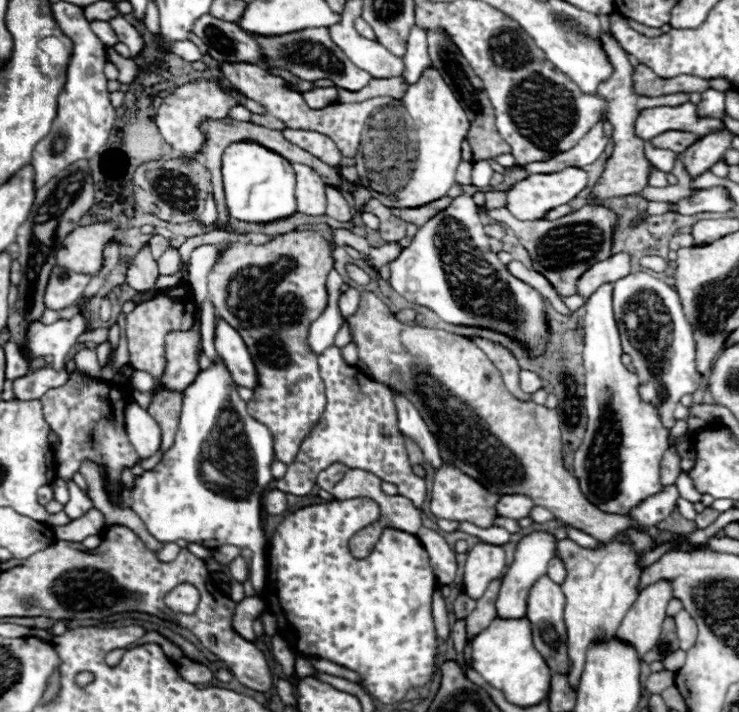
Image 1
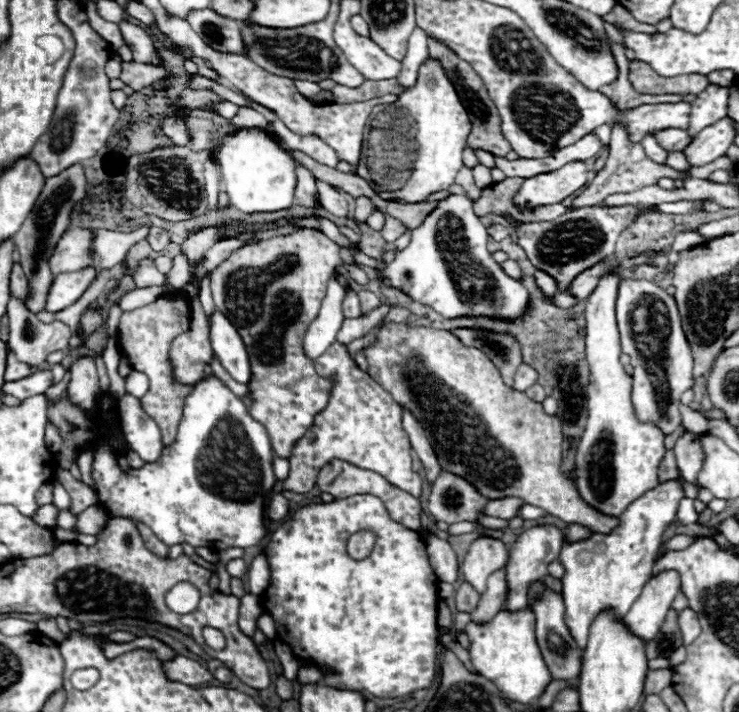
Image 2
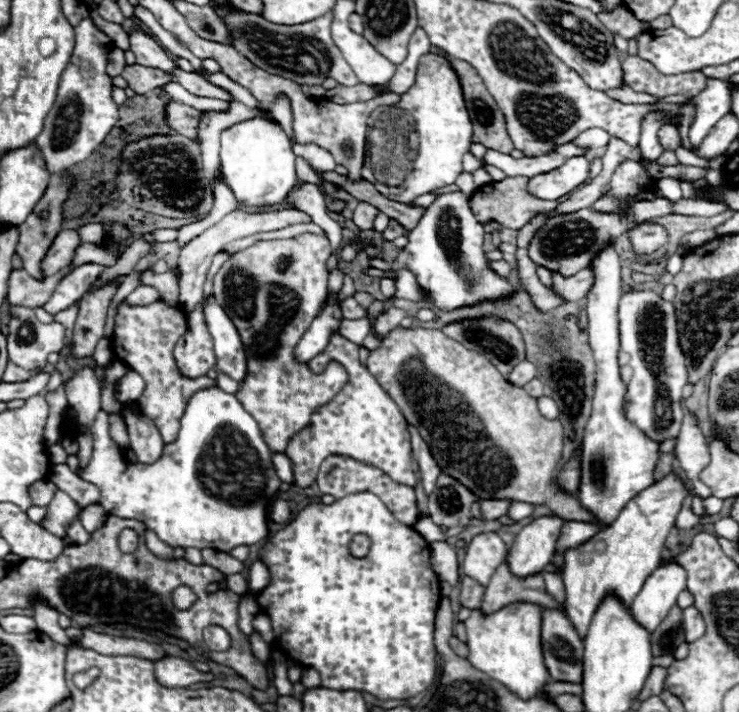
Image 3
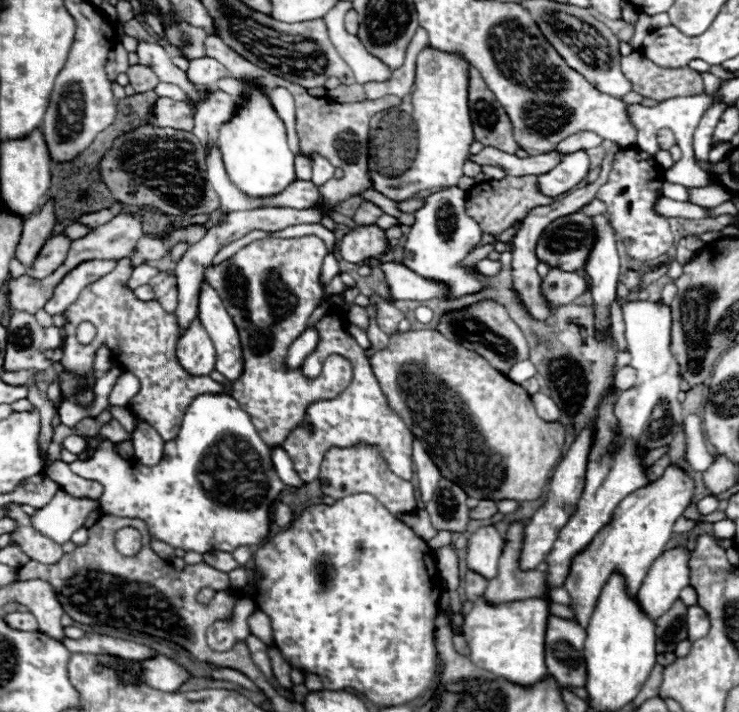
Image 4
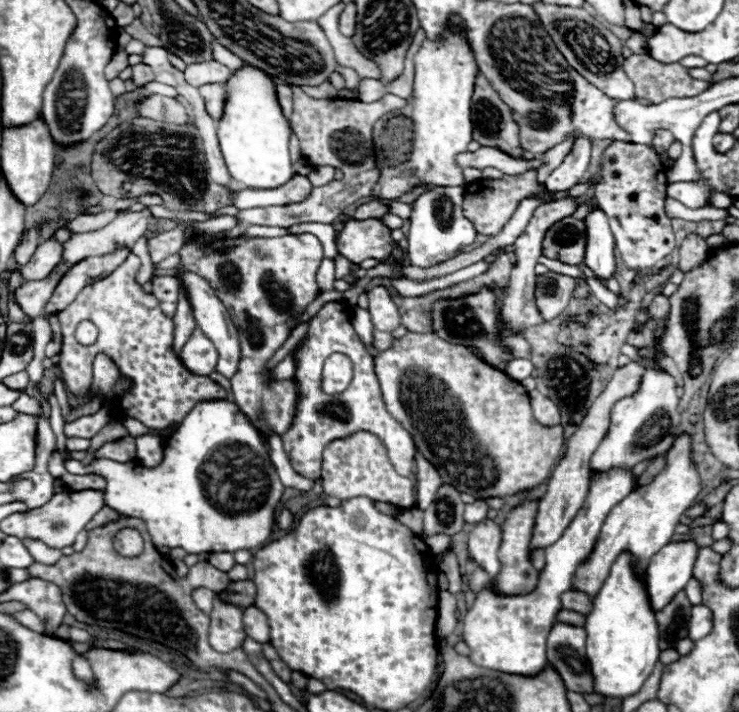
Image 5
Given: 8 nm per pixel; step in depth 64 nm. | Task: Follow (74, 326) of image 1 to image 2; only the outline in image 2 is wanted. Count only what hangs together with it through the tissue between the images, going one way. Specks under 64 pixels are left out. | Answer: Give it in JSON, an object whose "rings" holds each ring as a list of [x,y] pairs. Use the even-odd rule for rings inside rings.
{"rings":[[[10,298],[8,302],[10,318],[10,340],[8,346],[14,350],[18,360],[38,366],[46,360],[48,354],[66,350],[72,338],[70,328],[64,322],[40,322],[28,310],[18,310],[18,300]]]}

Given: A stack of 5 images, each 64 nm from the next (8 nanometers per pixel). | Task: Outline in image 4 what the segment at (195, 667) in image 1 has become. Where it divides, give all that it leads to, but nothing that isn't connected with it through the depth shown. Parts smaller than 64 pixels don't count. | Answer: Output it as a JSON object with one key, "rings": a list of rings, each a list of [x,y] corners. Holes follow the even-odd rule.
{"rings":[[[156,656],[152,660],[144,660],[142,666],[146,670],[146,674],[144,674],[146,684],[152,688],[158,688],[162,692],[178,690],[184,682],[188,682],[192,678],[184,666],[176,664],[174,660],[166,658],[166,656]]]}

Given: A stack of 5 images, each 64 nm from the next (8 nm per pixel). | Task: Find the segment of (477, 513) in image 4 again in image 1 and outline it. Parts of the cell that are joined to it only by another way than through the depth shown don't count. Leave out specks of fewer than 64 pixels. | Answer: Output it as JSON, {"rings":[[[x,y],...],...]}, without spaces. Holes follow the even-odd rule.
{"rings":[[[502,496],[502,500],[498,500],[496,504],[496,512],[498,516],[520,520],[520,518],[528,518],[534,506],[536,504],[526,496]]]}

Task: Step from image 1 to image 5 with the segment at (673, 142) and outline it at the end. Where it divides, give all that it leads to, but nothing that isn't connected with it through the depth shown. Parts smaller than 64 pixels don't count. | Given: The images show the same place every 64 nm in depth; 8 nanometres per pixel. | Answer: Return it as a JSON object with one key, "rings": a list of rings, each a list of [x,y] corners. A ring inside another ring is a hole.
{"rings":[[[658,130],[654,134],[654,150],[656,152],[666,152],[672,142],[674,142],[674,136],[668,130]]]}

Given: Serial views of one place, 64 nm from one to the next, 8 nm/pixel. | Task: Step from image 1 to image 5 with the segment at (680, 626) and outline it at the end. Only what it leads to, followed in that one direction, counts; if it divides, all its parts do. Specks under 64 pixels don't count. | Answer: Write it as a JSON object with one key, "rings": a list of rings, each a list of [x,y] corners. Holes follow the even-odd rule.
{"rings":[[[692,606],[692,616],[688,624],[688,638],[692,642],[708,636],[712,630],[712,612],[706,606]]]}

